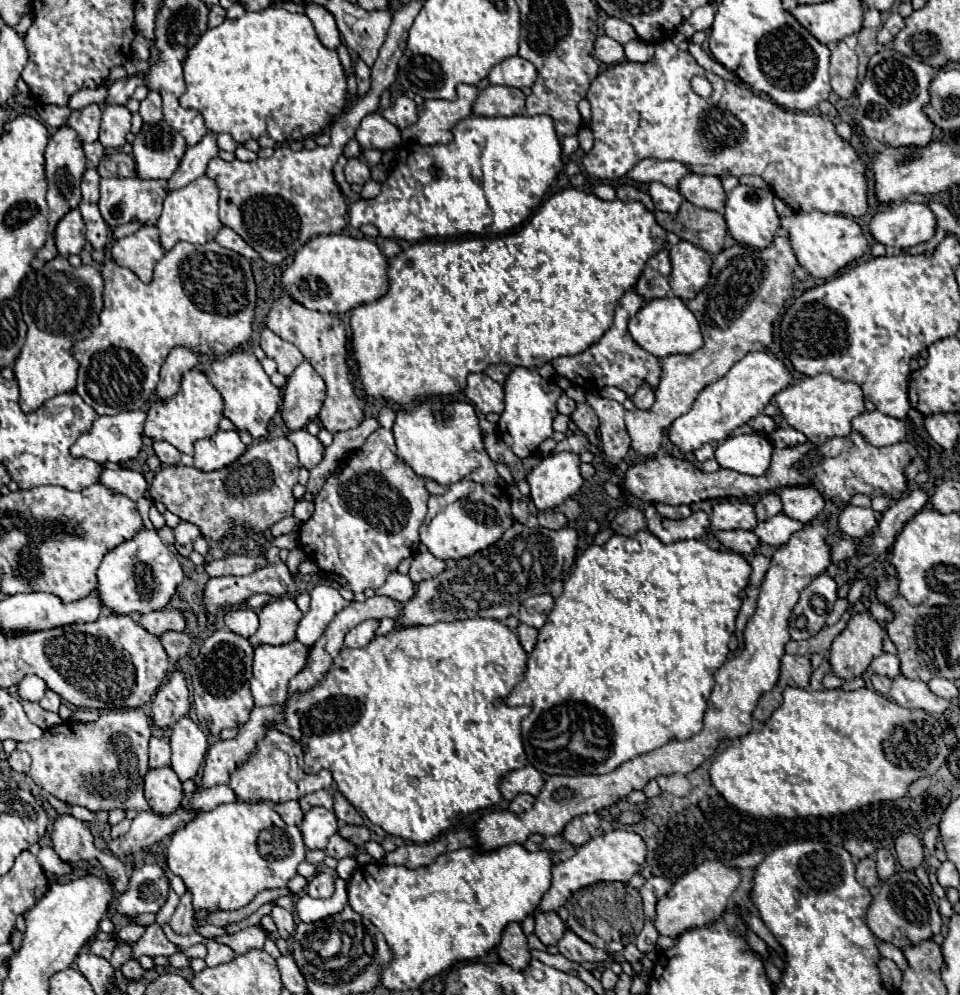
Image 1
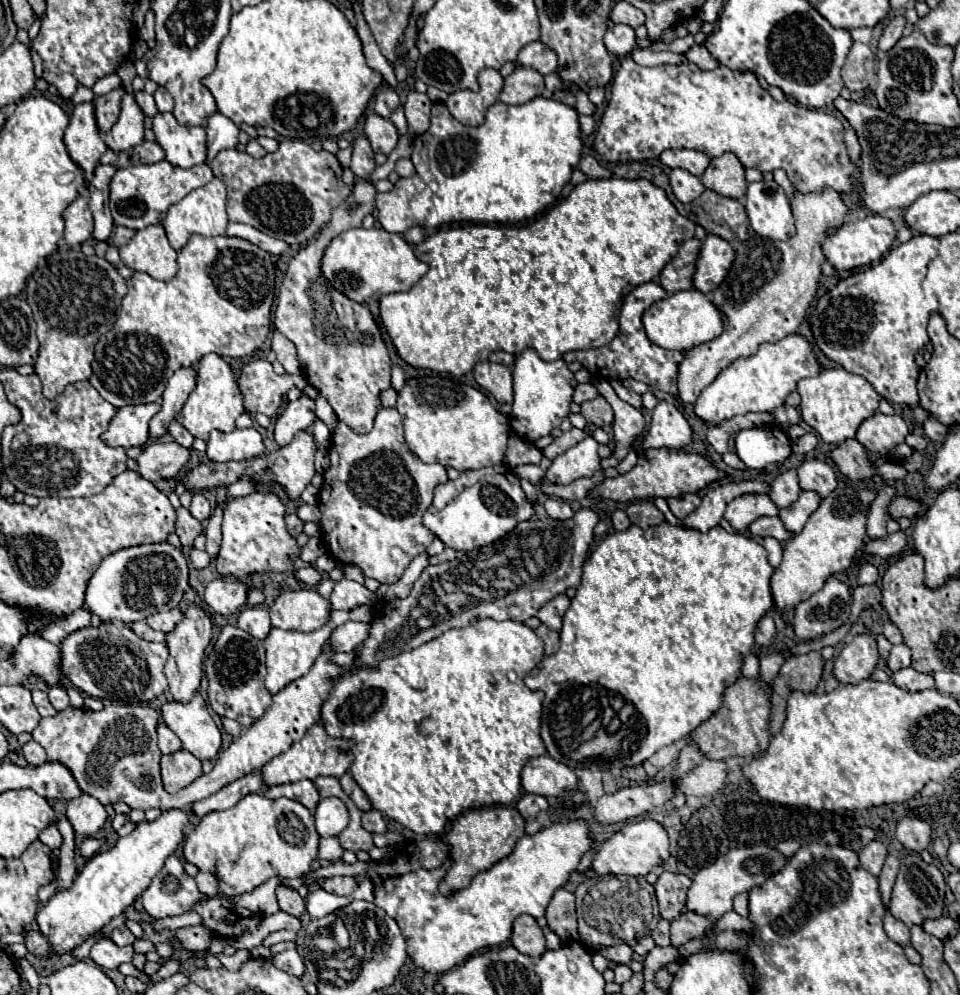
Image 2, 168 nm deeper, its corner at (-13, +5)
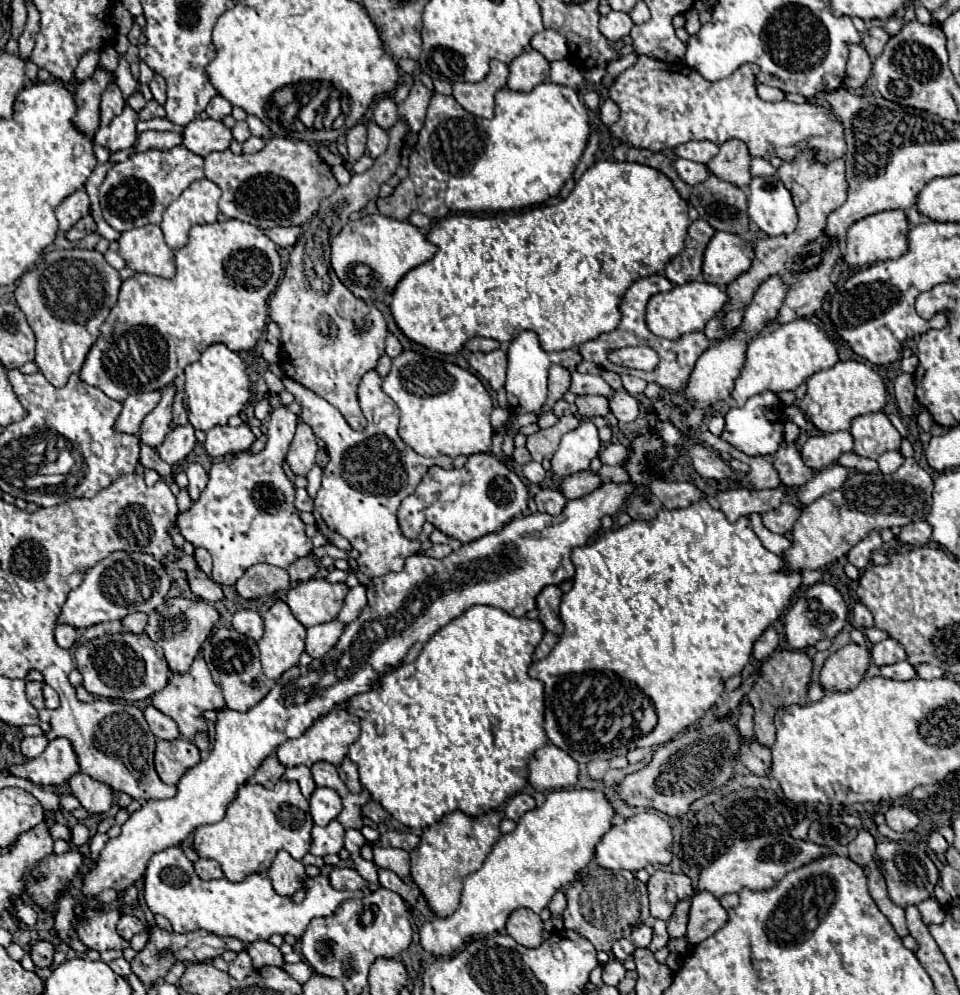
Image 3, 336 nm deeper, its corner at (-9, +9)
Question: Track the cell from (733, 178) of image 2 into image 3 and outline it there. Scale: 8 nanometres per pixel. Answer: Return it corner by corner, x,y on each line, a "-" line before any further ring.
739,139
725,141
721,145
719,153
707,163
707,167
713,175
717,175
729,183
735,183
741,189
747,189
747,185
751,181
749,165
751,165
749,149

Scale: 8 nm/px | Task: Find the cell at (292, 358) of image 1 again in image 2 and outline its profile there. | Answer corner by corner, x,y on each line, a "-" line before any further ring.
277,329
273,331
273,339
271,339
271,349
277,353
277,361
281,361
281,365
285,367
287,373
303,373
301,361
297,357
297,347
293,345
293,341
289,341
283,333
279,333

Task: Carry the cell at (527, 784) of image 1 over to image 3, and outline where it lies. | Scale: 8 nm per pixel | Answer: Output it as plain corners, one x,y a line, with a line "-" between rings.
551,741
537,749
529,761
529,783
537,791
573,787
577,783
577,773
577,761

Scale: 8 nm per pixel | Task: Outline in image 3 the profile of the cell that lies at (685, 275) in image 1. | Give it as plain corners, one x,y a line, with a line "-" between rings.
717,231
703,255
703,279
707,283
725,287
741,273
749,271
753,261
753,245
739,235

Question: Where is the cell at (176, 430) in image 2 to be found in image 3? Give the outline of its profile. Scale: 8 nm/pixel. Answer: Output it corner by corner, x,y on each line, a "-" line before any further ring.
183,391
175,393
175,401
173,401
173,423
175,425
187,425
187,411
185,411
185,403
183,403

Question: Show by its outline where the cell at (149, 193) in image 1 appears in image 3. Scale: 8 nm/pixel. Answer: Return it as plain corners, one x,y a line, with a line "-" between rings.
183,145
169,151
135,153
123,163
115,163
99,187
101,209
105,221
119,233
143,225
159,225
163,211
187,189
193,181
203,179
203,157
191,153

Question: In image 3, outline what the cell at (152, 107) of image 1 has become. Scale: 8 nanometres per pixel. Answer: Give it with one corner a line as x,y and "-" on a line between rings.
155,73
155,77
151,79
149,87
151,87
153,97
163,105
163,103
165,103
165,79
163,79
161,75
157,75
157,73

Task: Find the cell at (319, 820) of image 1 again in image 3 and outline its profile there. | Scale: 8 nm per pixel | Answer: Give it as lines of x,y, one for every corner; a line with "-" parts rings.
317,787
311,793
311,817
315,825
327,825
341,811
341,797
329,787

